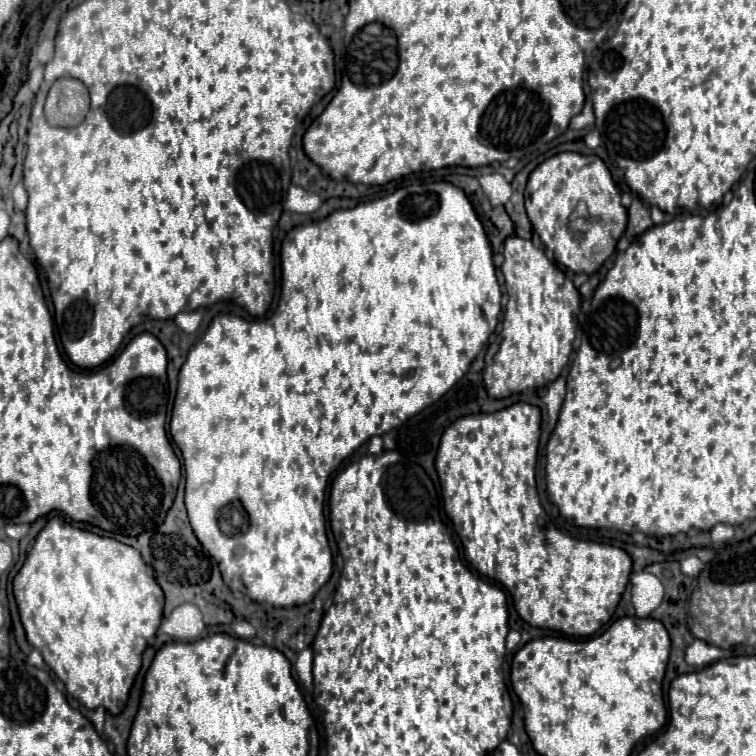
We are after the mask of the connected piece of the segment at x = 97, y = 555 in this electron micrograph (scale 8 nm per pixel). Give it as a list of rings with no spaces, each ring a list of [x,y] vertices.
[[[52,517],[34,539],[22,569],[14,577],[16,595],[28,643],[40,649],[44,661],[64,681],[66,691],[88,709],[104,707],[112,715],[118,715],[142,665],[146,641],[158,631],[164,609],[164,593],[138,551],[112,537],[74,527],[64,517]]]

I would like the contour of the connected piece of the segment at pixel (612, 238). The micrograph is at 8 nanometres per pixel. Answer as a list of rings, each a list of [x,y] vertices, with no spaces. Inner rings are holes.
[[[558,153],[558,155],[554,155],[554,157],[550,157],[550,159],[546,159],[544,163],[540,163],[532,173],[530,173],[530,177],[528,177],[528,182],[526,185],[526,211],[528,211],[528,217],[530,217],[530,223],[532,223],[532,227],[534,227],[534,231],[540,235],[540,239],[542,239],[542,243],[544,243],[544,247],[546,249],[550,249],[550,251],[554,251],[554,257],[556,257],[556,261],[560,261],[562,265],[566,265],[570,271],[574,271],[574,273],[586,273],[586,275],[592,275],[594,271],[598,271],[598,267],[612,255],[612,251],[614,251],[614,245],[616,245],[616,241],[618,241],[618,237],[624,233],[624,229],[626,229],[626,207],[620,203],[620,195],[618,195],[618,191],[616,191],[616,185],[614,185],[614,181],[612,181],[612,177],[610,177],[610,171],[606,169],[606,165],[604,165],[604,161],[598,157],[598,155],[580,155],[580,153]],[[572,211],[574,211],[574,217],[586,217],[588,215],[588,211],[590,211],[590,217],[598,217],[598,219],[602,219],[602,221],[566,221],[566,217],[570,217],[572,215]]]

